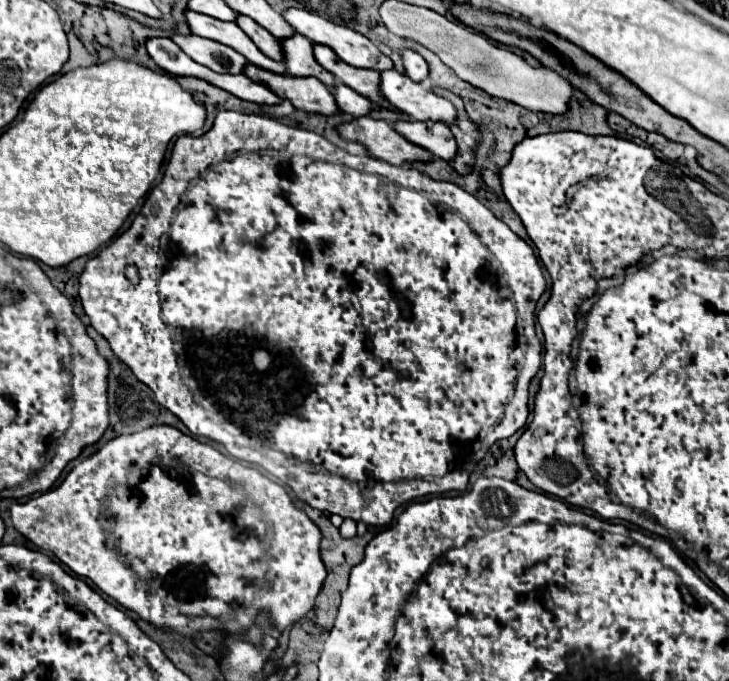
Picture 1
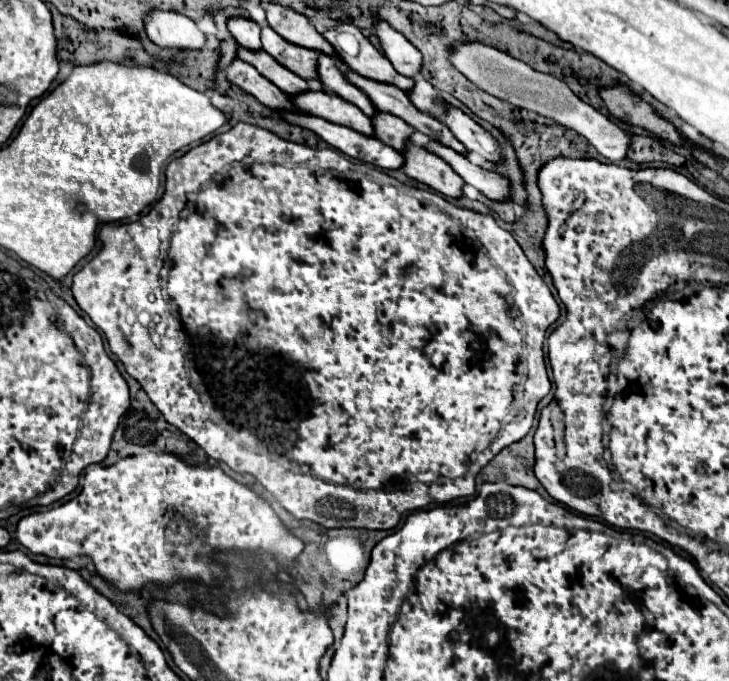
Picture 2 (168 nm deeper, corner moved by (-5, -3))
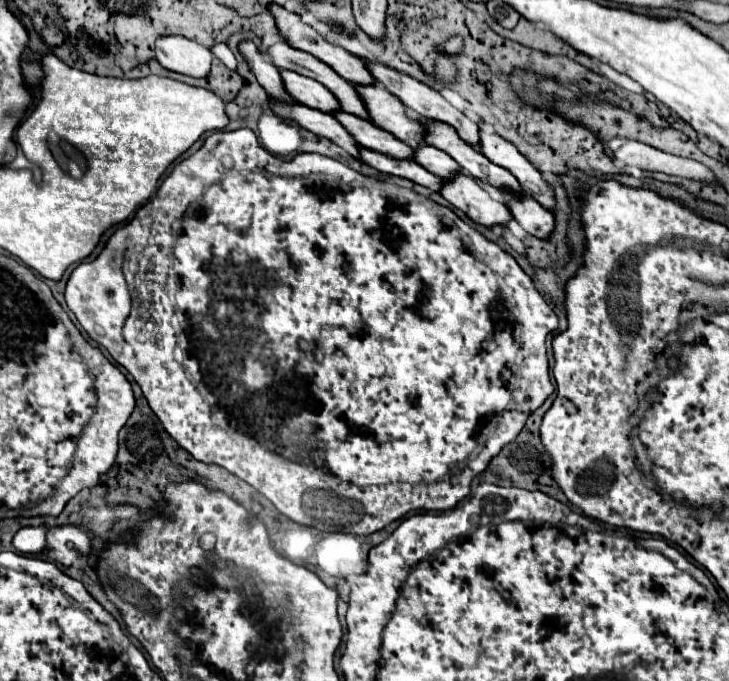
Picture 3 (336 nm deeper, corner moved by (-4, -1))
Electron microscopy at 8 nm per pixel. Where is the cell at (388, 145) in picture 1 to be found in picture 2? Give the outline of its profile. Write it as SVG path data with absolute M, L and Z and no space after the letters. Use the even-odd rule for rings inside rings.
M412 140L404 142L402 150L404 166L402 172L408 174L410 178L428 184L430 188L446 194L446 196L460 196L464 180L436 154L430 154L422 146L414 144Z

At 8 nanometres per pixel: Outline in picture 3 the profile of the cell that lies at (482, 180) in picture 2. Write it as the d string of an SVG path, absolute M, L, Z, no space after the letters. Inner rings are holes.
M503 194L513 218L523 226L523 230L539 240L549 240L553 230L555 230L555 218L553 214L549 214L543 206L539 206L539 202L535 202L533 198L525 196L525 202L517 202L517 198L509 198L509 194Z

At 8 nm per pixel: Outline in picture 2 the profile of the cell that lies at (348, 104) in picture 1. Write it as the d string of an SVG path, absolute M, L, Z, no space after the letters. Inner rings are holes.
M374 112L370 120L374 124L374 136L384 144L396 148L398 152L402 152L402 144L414 132L406 122L402 122L398 116L392 116L388 112Z

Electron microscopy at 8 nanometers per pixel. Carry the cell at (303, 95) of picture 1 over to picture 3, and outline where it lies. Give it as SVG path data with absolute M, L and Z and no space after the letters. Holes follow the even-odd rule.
M347 112L335 114L335 118L345 126L345 130L349 130L349 134L357 138L357 142L361 142L363 148L387 154L395 160L415 160L415 152L411 146L405 146L405 142L401 142L399 138L393 138L393 134L389 134L387 130L381 130L373 122L365 122L363 118L357 118Z

